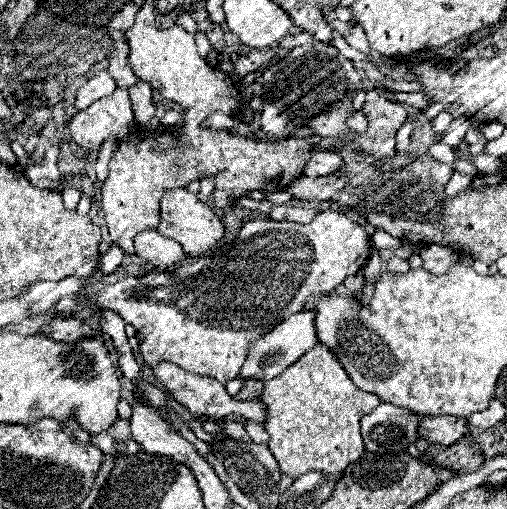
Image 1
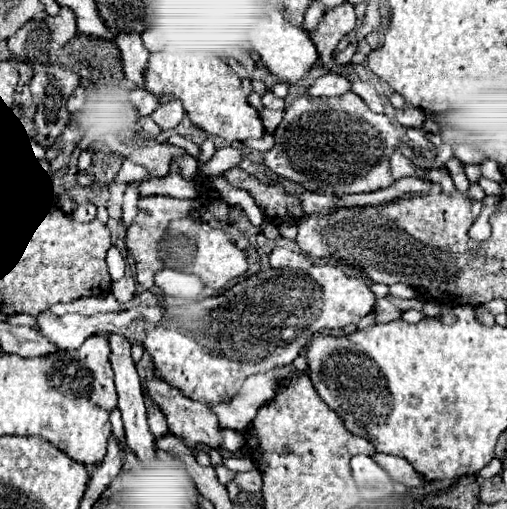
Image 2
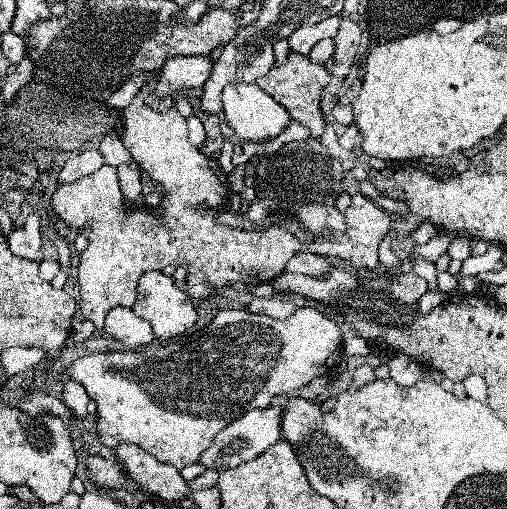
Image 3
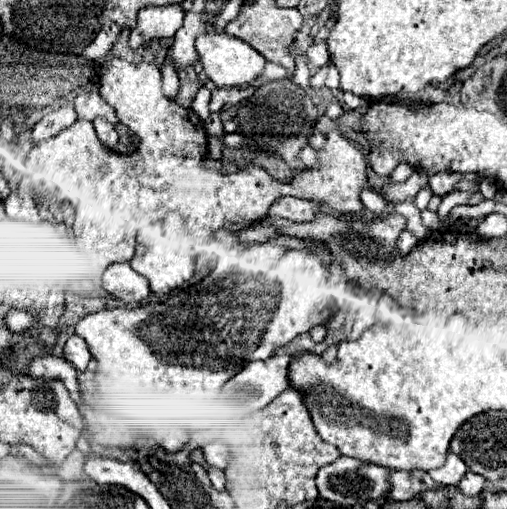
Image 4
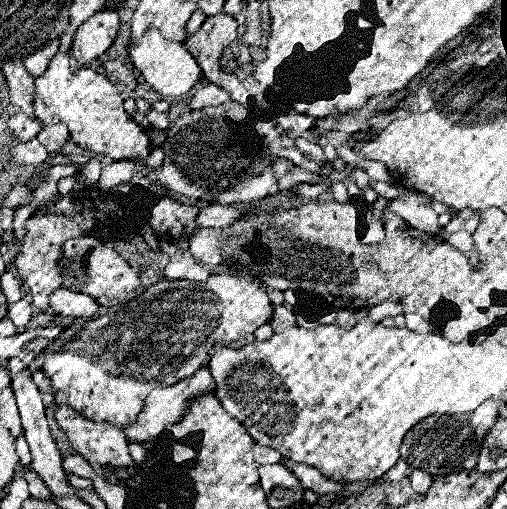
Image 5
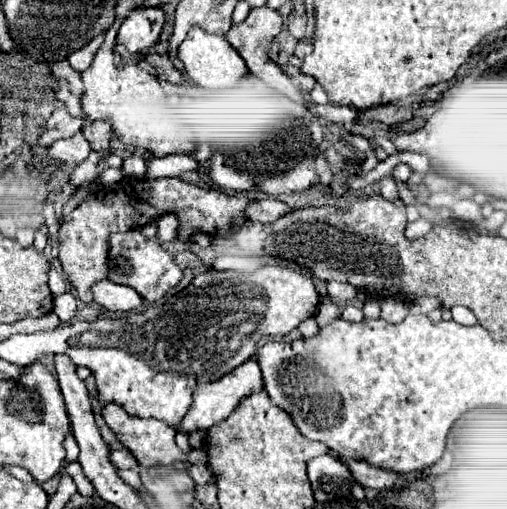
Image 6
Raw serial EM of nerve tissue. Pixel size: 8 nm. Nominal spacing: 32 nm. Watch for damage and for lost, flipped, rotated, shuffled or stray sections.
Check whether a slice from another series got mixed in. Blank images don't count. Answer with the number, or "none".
none

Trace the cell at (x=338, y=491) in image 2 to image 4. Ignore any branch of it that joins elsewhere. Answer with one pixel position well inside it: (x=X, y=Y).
(x=275, y=455)

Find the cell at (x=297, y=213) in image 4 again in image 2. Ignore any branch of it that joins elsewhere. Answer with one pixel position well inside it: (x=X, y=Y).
(x=311, y=204)

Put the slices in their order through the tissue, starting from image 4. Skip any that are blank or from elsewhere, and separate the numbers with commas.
4, 3, 1, 6, 5, 2

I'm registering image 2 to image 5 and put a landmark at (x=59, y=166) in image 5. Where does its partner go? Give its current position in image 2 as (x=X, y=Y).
(x=172, y=146)

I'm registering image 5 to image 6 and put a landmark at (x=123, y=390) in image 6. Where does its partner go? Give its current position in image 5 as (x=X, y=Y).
(x=76, y=396)

